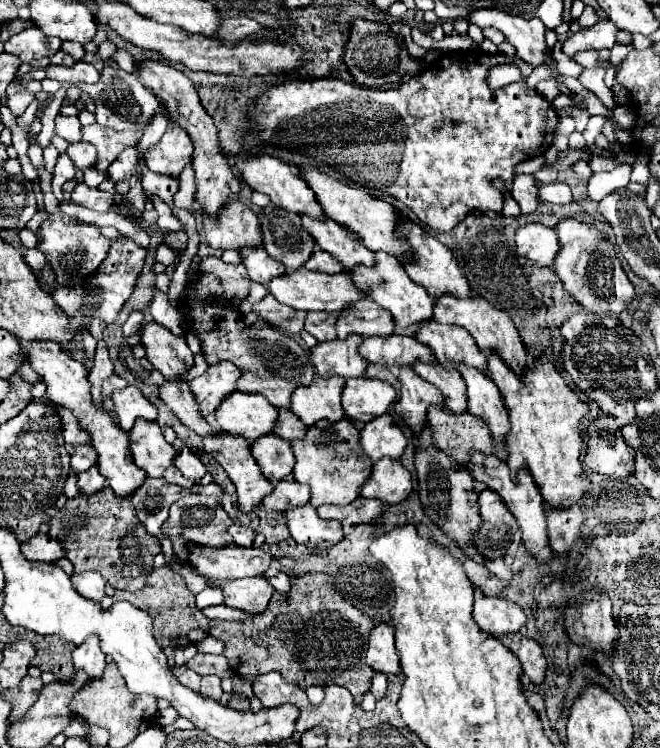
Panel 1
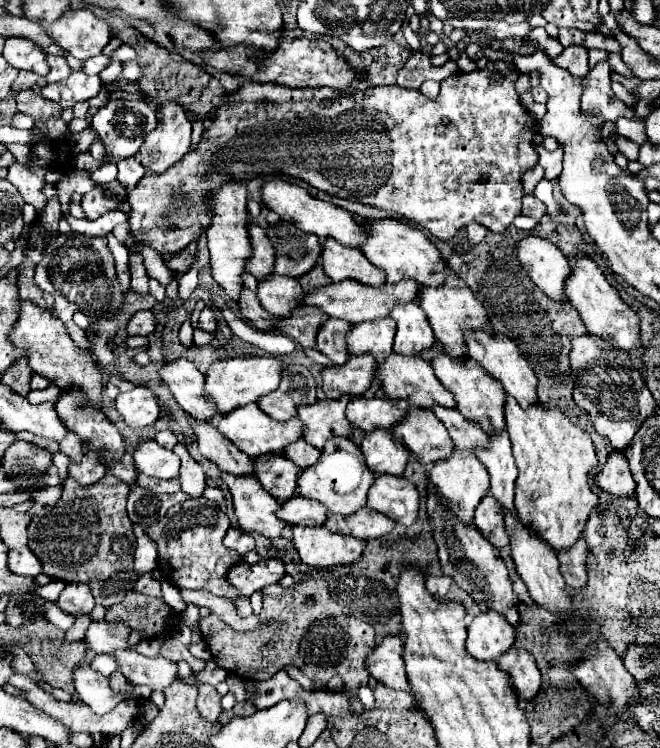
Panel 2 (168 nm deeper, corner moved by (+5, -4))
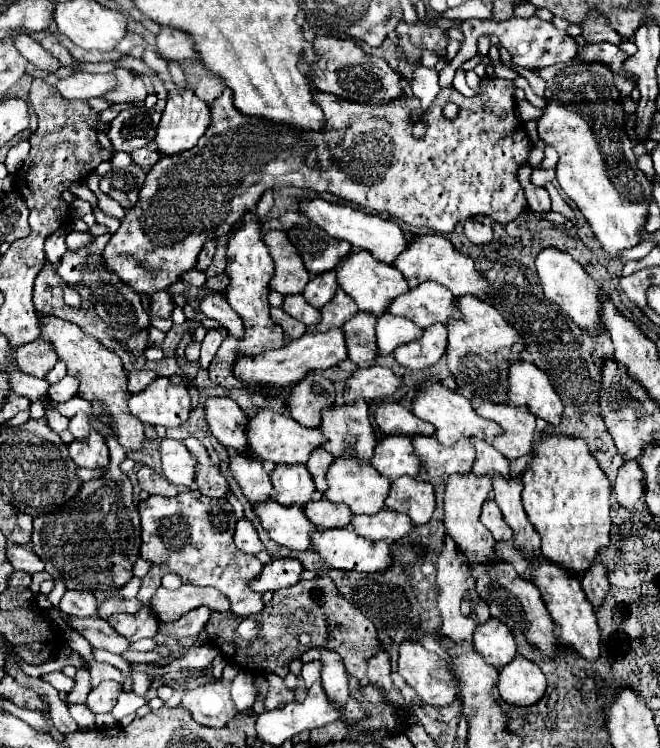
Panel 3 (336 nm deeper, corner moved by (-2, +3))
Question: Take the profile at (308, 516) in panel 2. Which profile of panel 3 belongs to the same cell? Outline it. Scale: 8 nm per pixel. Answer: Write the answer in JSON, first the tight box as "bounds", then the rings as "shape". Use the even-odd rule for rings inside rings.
{"bounds":[305,499,353,529],"shape":[[[319,499],[319,501],[311,501],[305,507],[305,515],[309,517],[311,523],[319,525],[321,529],[333,529],[333,527],[347,527],[353,513],[351,509],[347,509],[347,505],[339,505],[339,503],[331,503],[327,499]]]}

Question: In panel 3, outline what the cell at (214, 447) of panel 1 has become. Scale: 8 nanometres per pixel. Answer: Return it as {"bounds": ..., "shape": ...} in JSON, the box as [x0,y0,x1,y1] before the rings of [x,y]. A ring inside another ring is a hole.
{"bounds":[255,499,317,551],"shape":[[[271,499],[263,505],[255,505],[255,513],[259,515],[263,529],[277,545],[289,547],[293,551],[311,549],[311,533],[317,527],[311,525],[303,509],[283,507]]]}

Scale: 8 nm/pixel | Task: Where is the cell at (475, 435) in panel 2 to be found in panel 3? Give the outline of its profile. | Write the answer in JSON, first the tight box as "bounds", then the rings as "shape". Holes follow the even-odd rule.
{"bounds":[473,439,511,479],"shape":[[[473,439],[473,445],[477,449],[477,459],[473,465],[473,473],[477,477],[495,477],[495,475],[501,475],[505,479],[511,477],[509,461],[491,443]]]}

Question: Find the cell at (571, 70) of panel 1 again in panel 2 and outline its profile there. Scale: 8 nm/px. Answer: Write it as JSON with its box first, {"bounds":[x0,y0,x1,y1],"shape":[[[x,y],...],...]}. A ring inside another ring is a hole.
{"bounds":[580,60,634,122],"shape":[[[600,60],[596,66],[592,66],[588,78],[584,80],[588,84],[580,100],[584,112],[592,112],[594,116],[600,116],[610,122],[616,122],[618,116],[626,116],[634,120],[632,108],[628,108],[624,102],[620,102],[614,96],[608,78],[610,78],[610,66],[606,60]]]}

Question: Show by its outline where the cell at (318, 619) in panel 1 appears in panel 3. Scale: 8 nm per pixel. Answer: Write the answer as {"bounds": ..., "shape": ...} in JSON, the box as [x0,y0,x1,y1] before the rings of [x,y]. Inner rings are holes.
{"bounds":[205,577,381,679],"shape":[[[315,577],[311,581],[301,579],[293,587],[279,589],[273,601],[267,603],[259,615],[255,615],[255,621],[259,627],[263,627],[255,641],[243,641],[239,637],[237,625],[241,623],[241,617],[235,617],[231,611],[211,611],[205,625],[209,643],[221,651],[223,659],[251,673],[275,673],[285,677],[293,659],[299,659],[311,647],[325,647],[341,655],[349,675],[363,679],[367,657],[375,655],[375,651],[381,647],[375,625],[337,591],[329,577]]]}

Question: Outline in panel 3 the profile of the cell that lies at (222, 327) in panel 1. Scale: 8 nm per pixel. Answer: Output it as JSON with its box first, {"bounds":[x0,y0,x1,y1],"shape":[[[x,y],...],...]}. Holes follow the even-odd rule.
{"bounds":[287,373,335,429],"shape":[[[309,373],[293,387],[287,411],[303,427],[315,429],[321,425],[321,411],[327,405],[335,405],[335,385],[321,373]]]}

